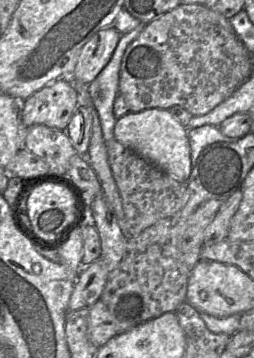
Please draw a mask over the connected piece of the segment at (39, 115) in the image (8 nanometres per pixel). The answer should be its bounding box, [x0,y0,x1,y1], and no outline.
[20,78,78,130]

